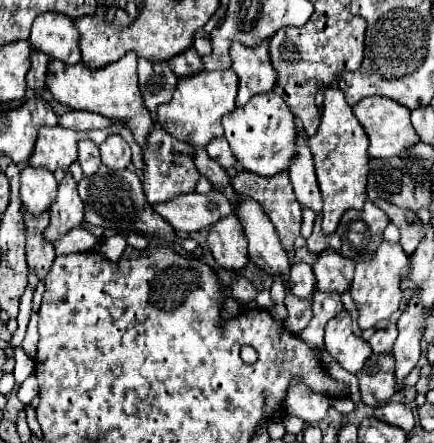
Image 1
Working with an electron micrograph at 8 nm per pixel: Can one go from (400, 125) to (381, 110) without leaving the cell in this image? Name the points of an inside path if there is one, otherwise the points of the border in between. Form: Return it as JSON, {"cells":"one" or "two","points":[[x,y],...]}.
{"cells":"one","points":[[390,120]]}

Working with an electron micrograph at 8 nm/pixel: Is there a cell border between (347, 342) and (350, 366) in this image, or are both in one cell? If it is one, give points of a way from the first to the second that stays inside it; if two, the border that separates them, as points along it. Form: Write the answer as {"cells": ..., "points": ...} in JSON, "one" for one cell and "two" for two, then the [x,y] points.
{"cells":"one","points":[[350,354]]}

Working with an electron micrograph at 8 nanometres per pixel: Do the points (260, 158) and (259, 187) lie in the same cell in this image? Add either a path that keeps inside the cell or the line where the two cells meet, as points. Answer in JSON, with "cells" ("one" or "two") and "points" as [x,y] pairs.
{"cells":"two","points":[[245,169],[249,172],[259,174],[259,176],[262,177],[276,177],[277,174],[288,173]]}

